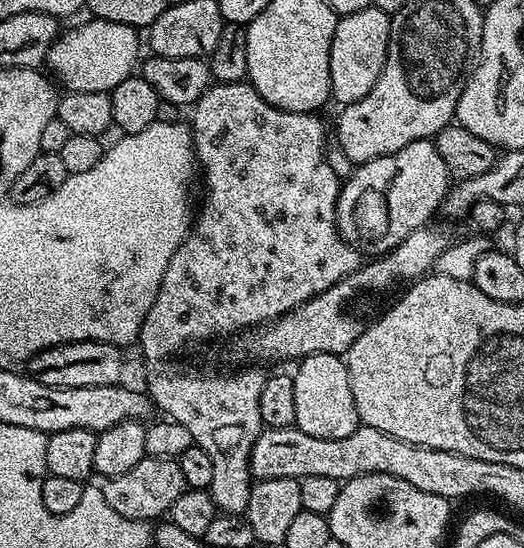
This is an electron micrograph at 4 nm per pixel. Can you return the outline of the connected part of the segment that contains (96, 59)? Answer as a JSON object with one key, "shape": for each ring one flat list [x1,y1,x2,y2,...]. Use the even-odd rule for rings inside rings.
{"shape":[[87,19,84,25,79,25,68,33,67,30,60,32,53,47,49,47,45,65,53,74,54,80,60,86,64,85,62,87,64,90,72,93,77,91,110,93,117,87,117,83,121,83,136,72,137,62,140,60,139,41,141,45,141,37,137,30,125,23]]}

